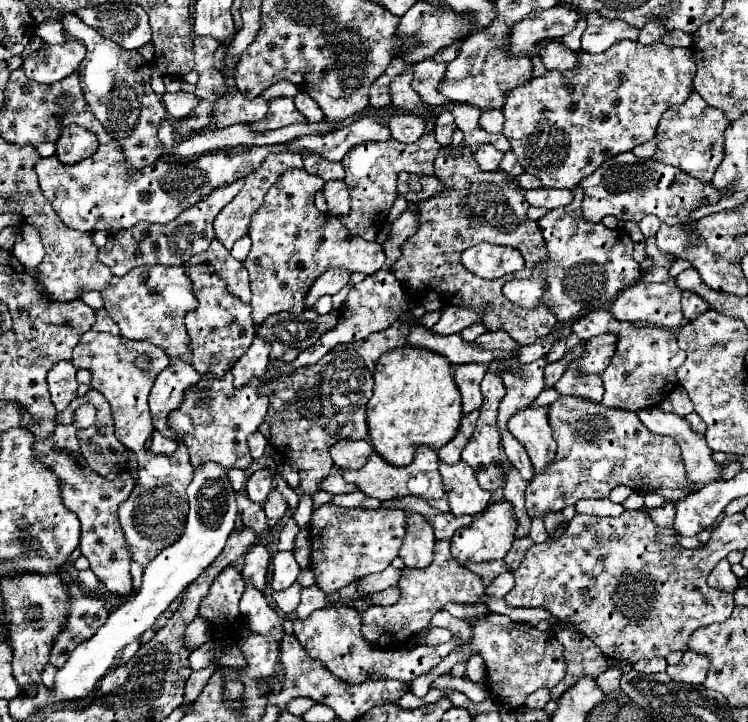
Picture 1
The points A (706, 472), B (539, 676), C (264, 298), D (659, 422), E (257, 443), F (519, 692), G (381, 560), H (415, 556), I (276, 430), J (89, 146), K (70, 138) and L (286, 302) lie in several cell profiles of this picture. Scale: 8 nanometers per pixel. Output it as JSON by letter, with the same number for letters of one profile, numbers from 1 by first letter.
{"A":1,"B":2,"C":3,"D":1,"E":4,"F":2,"G":5,"H":6,"I":7,"J":8,"K":8,"L":3}

